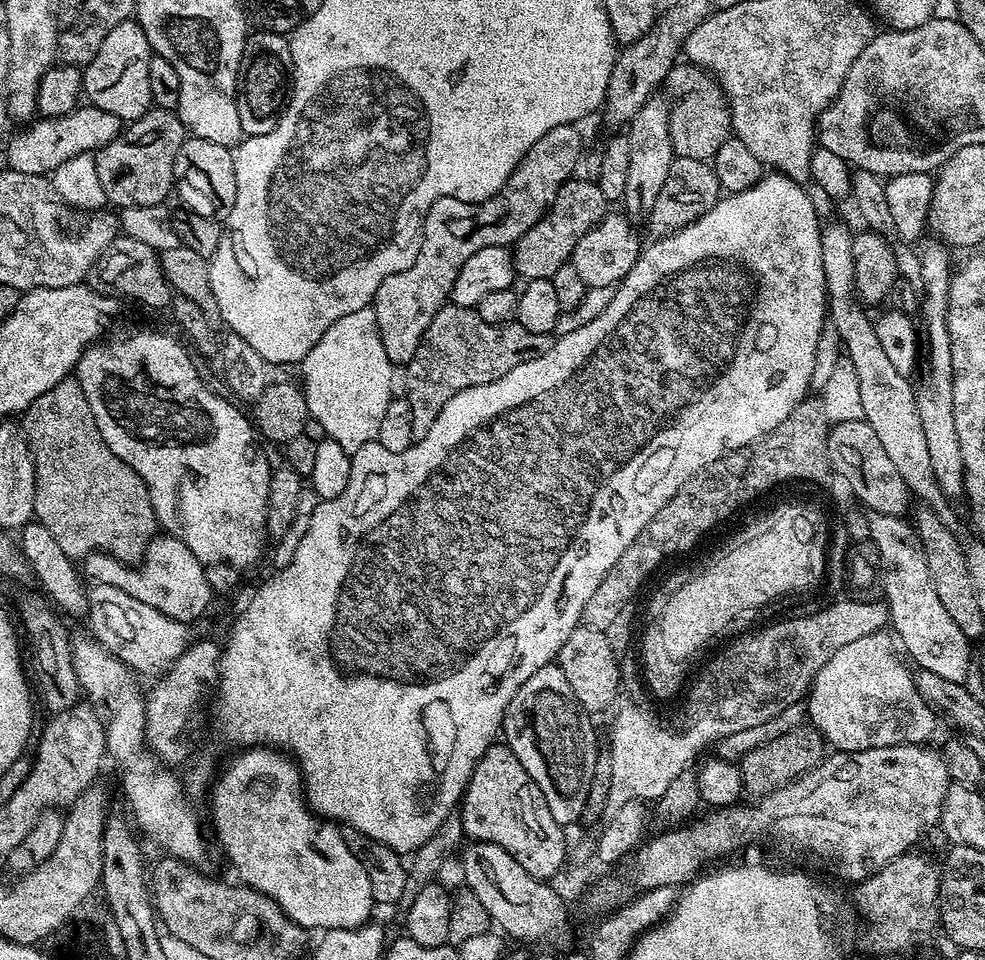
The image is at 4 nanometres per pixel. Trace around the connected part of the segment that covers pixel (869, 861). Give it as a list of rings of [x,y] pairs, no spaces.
[[[895,744],[861,752],[836,750],[825,755],[815,768],[805,771],[803,776],[774,790],[769,796],[755,802],[746,802],[748,804],[744,806],[740,804],[731,808],[717,808],[709,811],[709,816],[701,815],[683,826],[664,830],[661,836],[653,840],[645,839],[631,859],[633,862],[628,870],[628,878],[637,884],[639,893],[649,892],[658,886],[684,886],[695,880],[698,873],[713,862],[728,858],[723,856],[746,847],[751,840],[769,836],[772,840],[781,840],[786,847],[796,852],[813,852],[824,860],[833,860],[837,870],[846,879],[859,882],[882,870],[882,866],[894,862],[894,858],[913,851],[920,835],[927,828],[935,829],[939,825],[942,802],[946,802],[949,783],[948,761],[937,749],[935,752],[932,746]]]

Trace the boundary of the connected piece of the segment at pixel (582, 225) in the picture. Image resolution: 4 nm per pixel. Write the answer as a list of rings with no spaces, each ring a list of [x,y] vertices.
[[[573,178],[567,180],[558,190],[554,202],[548,207],[548,213],[512,248],[512,257],[516,263],[516,275],[525,281],[551,280],[552,275],[564,263],[571,261],[574,246],[582,242],[582,234],[590,234],[590,230],[601,218],[609,215],[610,202],[600,189],[597,181]]]

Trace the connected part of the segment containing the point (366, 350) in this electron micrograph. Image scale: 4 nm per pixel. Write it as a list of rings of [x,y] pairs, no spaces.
[[[371,307],[346,314],[314,342],[310,354],[302,362],[302,387],[308,415],[318,418],[328,439],[338,442],[348,453],[373,443],[378,426],[386,414],[386,406],[394,398],[392,372],[394,365],[386,358],[382,334],[378,334],[378,318]]]

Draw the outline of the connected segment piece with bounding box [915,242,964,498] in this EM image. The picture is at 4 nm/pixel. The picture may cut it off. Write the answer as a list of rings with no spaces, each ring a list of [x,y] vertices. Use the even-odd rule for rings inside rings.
[[[932,242],[919,249],[922,264],[922,277],[925,286],[921,301],[921,315],[924,316],[922,336],[928,339],[928,369],[924,381],[915,385],[918,415],[922,420],[930,462],[934,465],[934,478],[946,498],[964,496],[964,463],[962,446],[958,446],[958,430],[954,430],[954,390],[952,389],[952,355],[950,354],[950,330],[948,329],[948,303],[950,286],[954,275],[953,253],[949,245]]]

